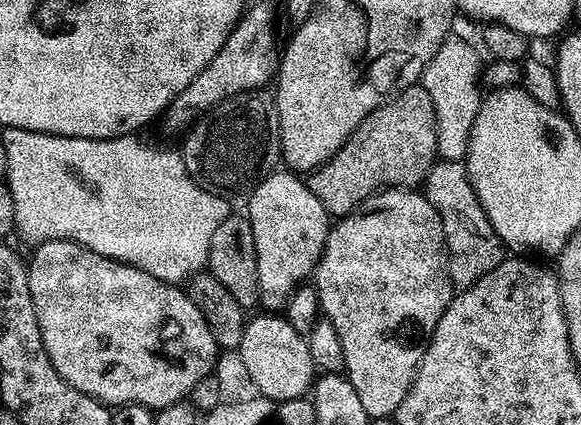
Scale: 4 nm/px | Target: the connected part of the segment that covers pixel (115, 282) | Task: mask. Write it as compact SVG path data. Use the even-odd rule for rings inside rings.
M72 239L46 241L33 251L28 280L38 329L54 369L74 389L105 405L141 403L159 409L187 400L194 385L213 374L218 356L214 333L187 290L129 263L102 257Z

